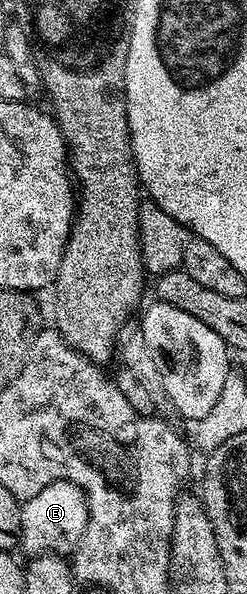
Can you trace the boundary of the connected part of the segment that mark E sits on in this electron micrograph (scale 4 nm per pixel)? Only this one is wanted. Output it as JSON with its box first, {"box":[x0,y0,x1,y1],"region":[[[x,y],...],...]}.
{"box":[20,481,89,555],"region":[[[70,481],[47,483],[47,487],[39,491],[39,495],[28,498],[21,505],[20,548],[22,550],[25,548],[29,555],[40,555],[46,551],[68,554],[76,550],[88,521],[89,510],[85,492],[81,488]]]}

